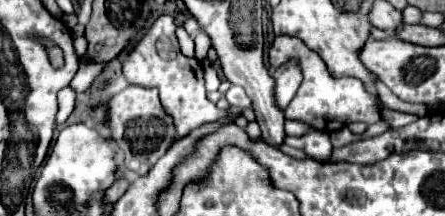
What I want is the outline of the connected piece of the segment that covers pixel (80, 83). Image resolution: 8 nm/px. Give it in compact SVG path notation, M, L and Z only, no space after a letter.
M105 63L81 64L70 87L77 93L86 91L94 79L102 72Z

